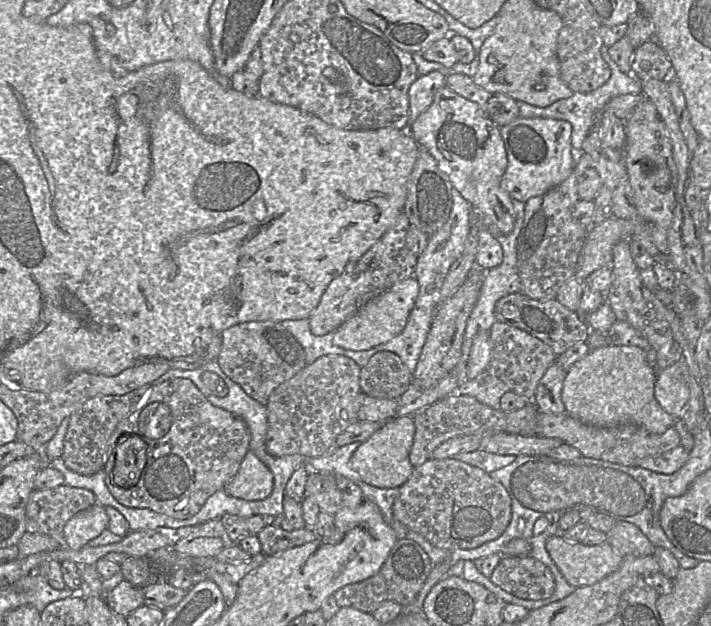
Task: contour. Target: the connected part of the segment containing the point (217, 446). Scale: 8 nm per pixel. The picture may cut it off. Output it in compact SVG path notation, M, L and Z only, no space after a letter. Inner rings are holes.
M173 378L167 381L164 381L163 383L159 385L155 385L152 387L150 392L145 397L144 402L129 416L127 416L125 419L123 419L115 428L113 431L109 442L108 442L108 448L107 448L107 460L105 462L105 465L103 467L103 470L105 473L108 473L110 477L105 479L106 485L113 495L113 497L122 505L126 507L131 508L148 508L150 510L153 510L160 514L165 514L169 517L175 518L175 519L188 519L193 517L196 513L199 512L199 510L202 508L206 500L215 492L218 490L221 490L224 488L224 486L235 476L237 473L240 464L245 457L246 453L249 450L251 436L249 433L249 429L246 425L246 423L239 417L235 416L231 412L222 409L220 407L217 407L213 405L211 402L208 401L208 399L203 395L203 393L198 389L198 387L189 379L185 378ZM125 434L136 434L139 436L146 444L146 464L143 468L142 474L140 476L139 481L129 487L129 488L122 488L114 484L112 480L112 470L115 463L115 455L116 455L116 445L118 444L118 439L120 436Z

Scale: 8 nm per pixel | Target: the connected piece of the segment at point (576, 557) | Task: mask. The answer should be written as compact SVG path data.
M554 535L546 540L545 548L567 582L576 588L593 585L617 571L624 559L608 541L586 546Z

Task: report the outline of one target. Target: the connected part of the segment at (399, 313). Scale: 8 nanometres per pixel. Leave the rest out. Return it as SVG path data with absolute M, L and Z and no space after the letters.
M414 277L395 283L340 325L334 331L334 344L344 349L363 351L390 341L404 330L418 294L419 284Z

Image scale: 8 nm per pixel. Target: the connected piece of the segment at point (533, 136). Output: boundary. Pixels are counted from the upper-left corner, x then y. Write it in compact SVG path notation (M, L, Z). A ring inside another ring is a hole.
M518 117L500 127L507 153L507 168L501 187L523 203L558 186L574 171L576 155L571 144L572 126L564 120Z

